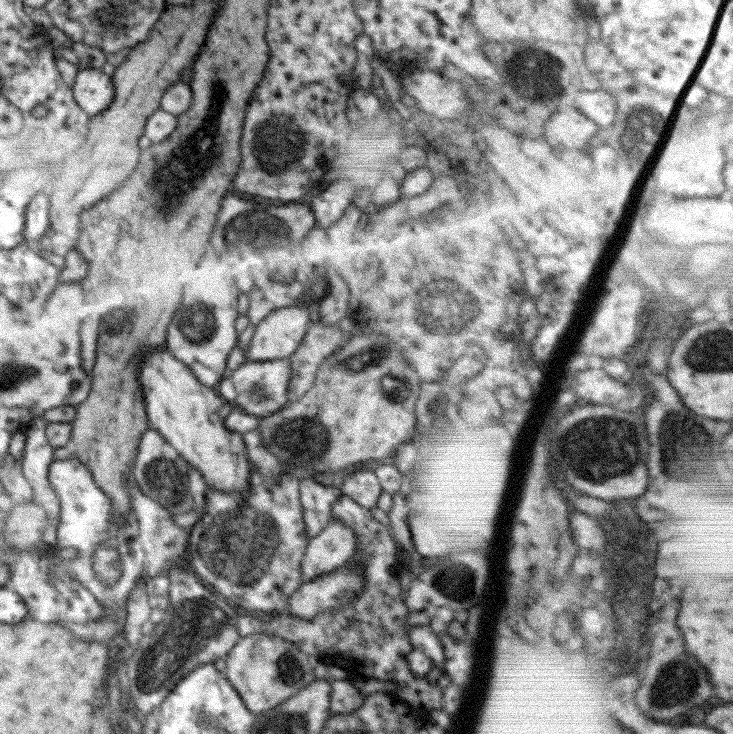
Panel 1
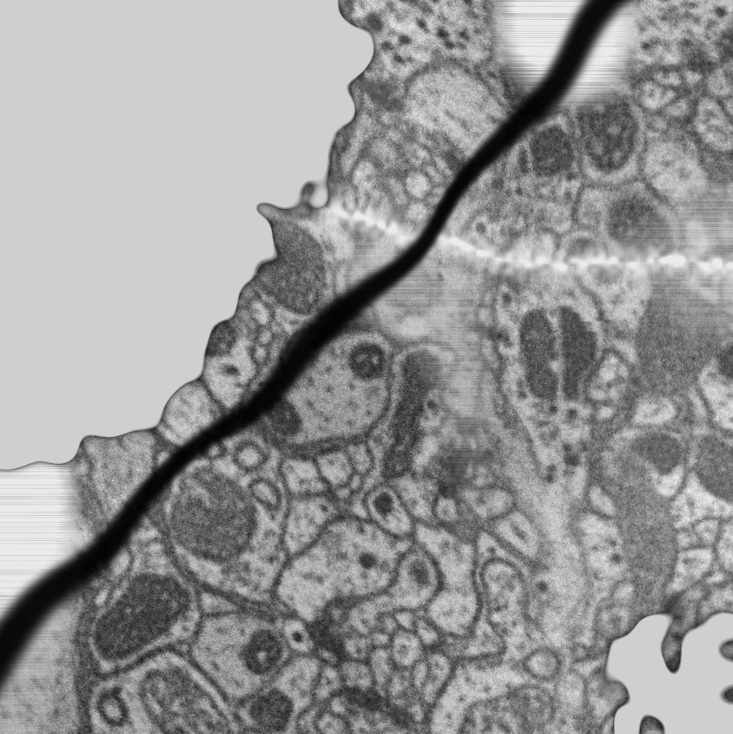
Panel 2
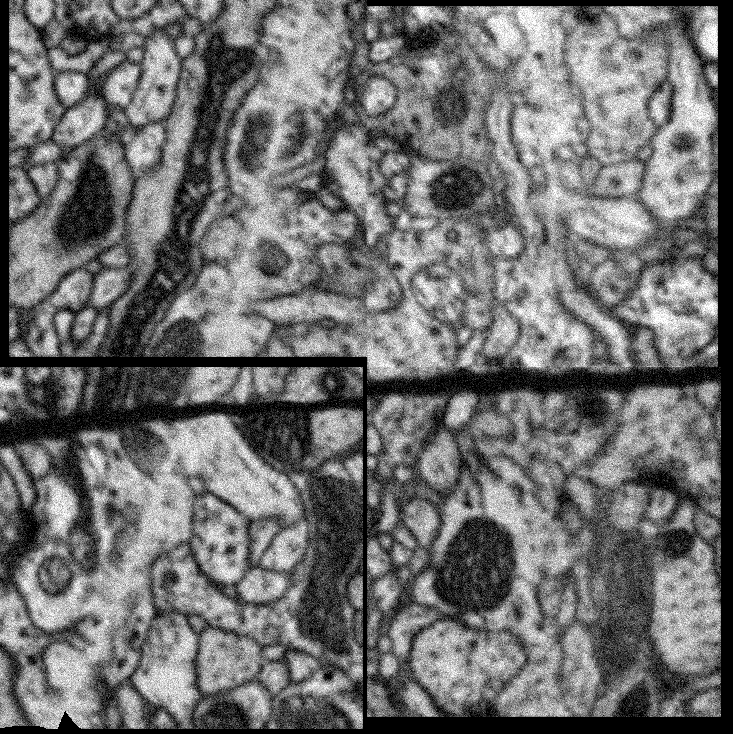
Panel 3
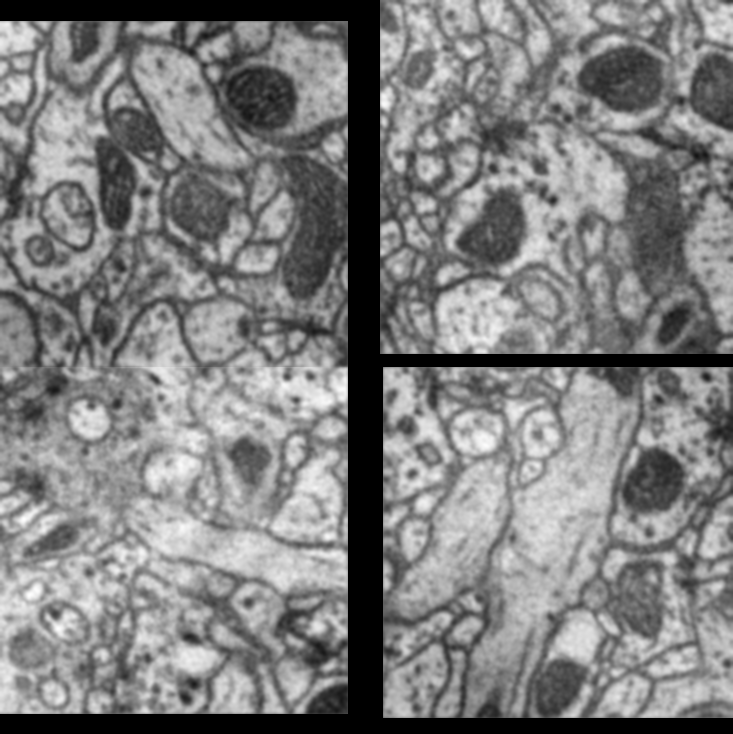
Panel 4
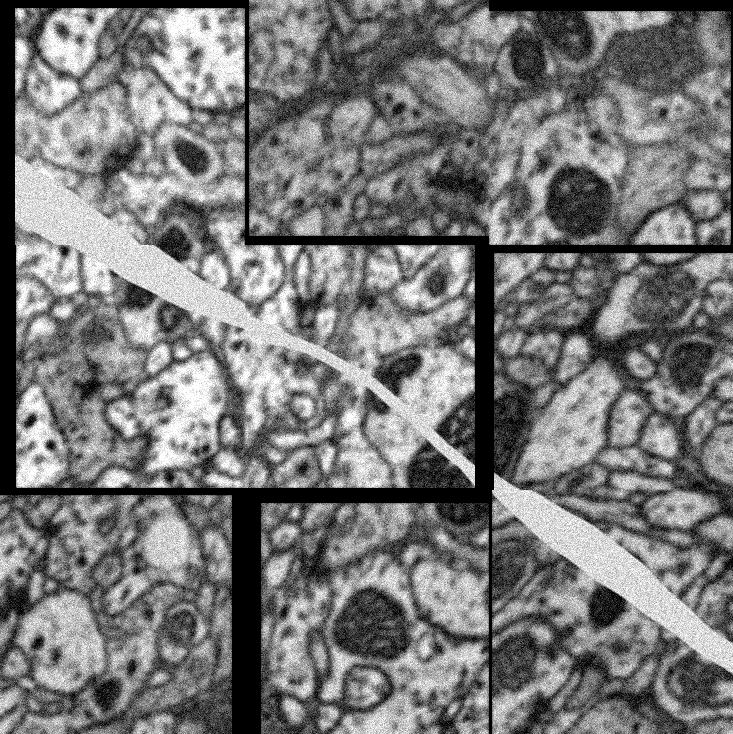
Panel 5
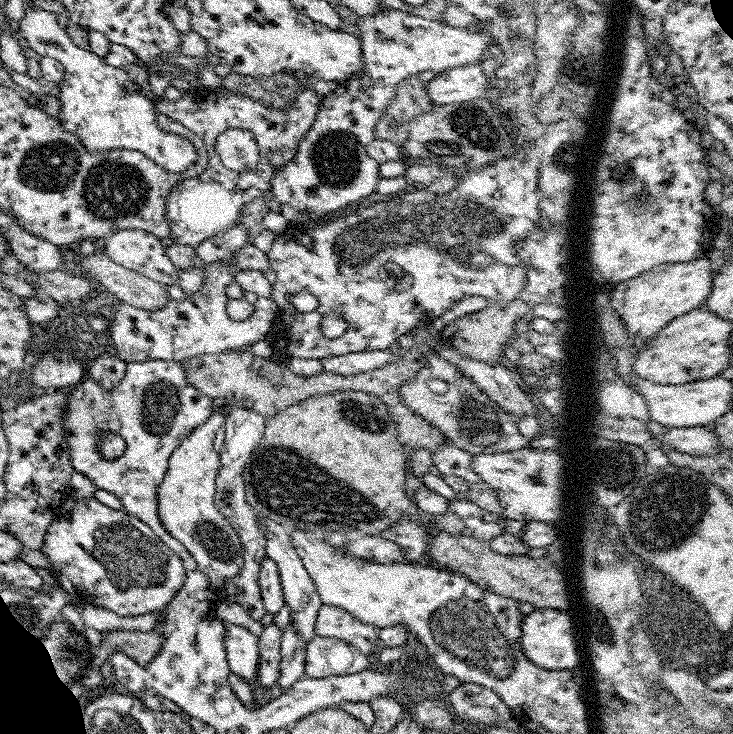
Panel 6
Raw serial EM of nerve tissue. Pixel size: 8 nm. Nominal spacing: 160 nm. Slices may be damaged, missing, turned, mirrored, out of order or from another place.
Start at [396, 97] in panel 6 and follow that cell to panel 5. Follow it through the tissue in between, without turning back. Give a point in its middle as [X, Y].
[98, 356]

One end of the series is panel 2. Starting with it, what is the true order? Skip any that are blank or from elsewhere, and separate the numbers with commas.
2, 1, 4, 3, 5, 6

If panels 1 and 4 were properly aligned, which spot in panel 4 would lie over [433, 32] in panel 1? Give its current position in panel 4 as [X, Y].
[41, 371]

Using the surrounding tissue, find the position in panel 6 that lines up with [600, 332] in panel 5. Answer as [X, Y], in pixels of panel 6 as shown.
[444, 583]

